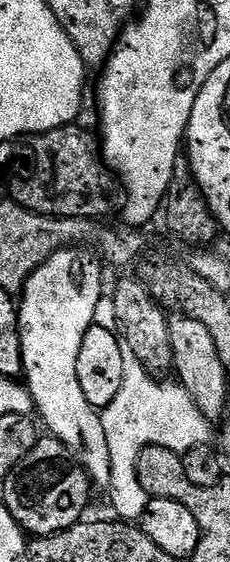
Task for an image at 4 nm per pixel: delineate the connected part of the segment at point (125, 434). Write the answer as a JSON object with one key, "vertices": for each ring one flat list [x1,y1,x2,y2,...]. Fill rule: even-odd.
{"vertices":[[125,344,121,348,121,357,125,359,125,380,121,380,121,392,117,392,117,396,110,404,102,407,101,417,105,428,105,440,109,440,109,460,111,461,109,493,111,493,111,506,115,509,114,517,135,524,142,519,149,501,149,495,145,492,145,488,141,488,139,475,135,473,135,465,139,463,140,452,147,446,160,446,180,452,206,446,212,441,213,426,199,411,193,396,189,396,189,392,185,392,185,388,179,385,178,381,163,382,167,380,160,380,156,375,151,374,143,367,141,360,133,356,133,348]]}

